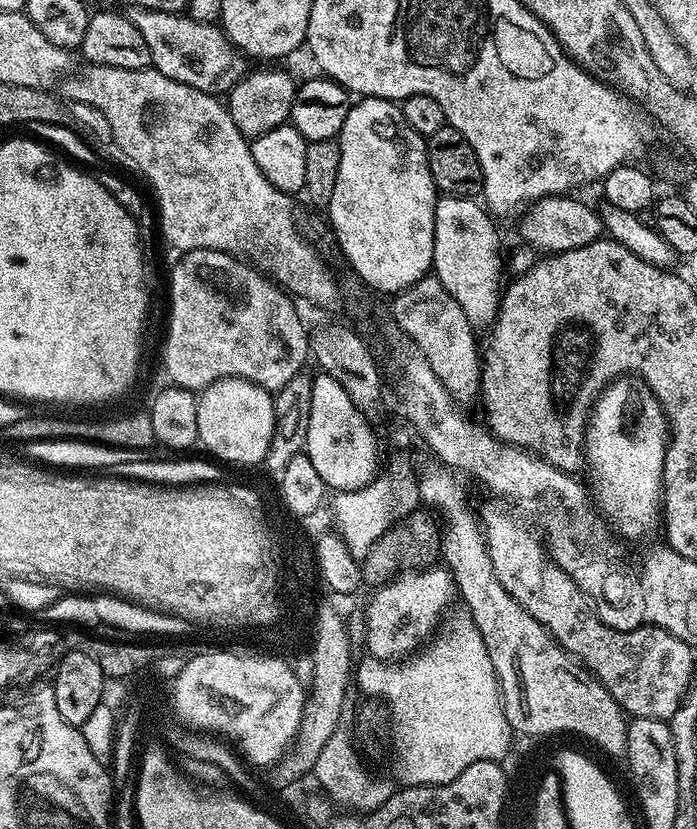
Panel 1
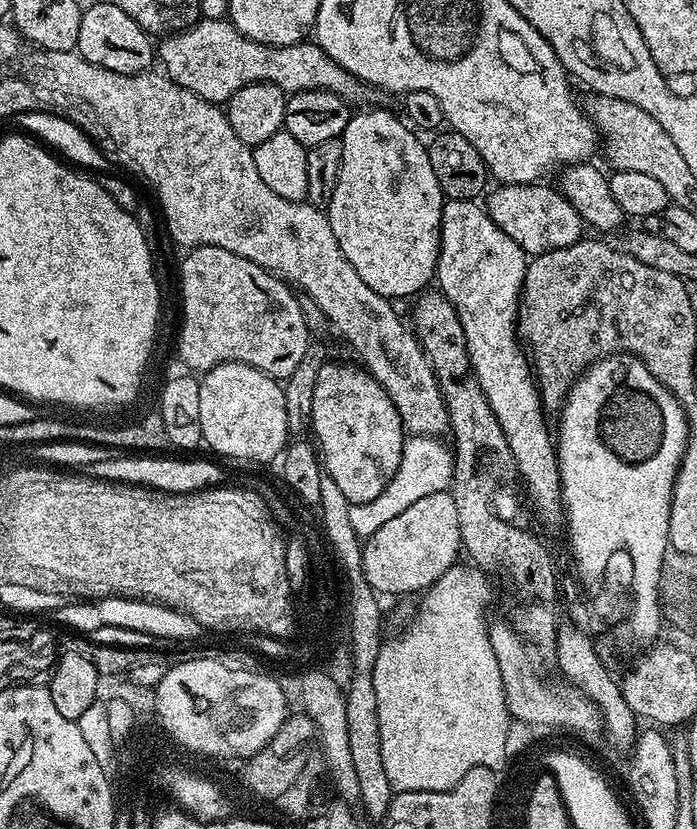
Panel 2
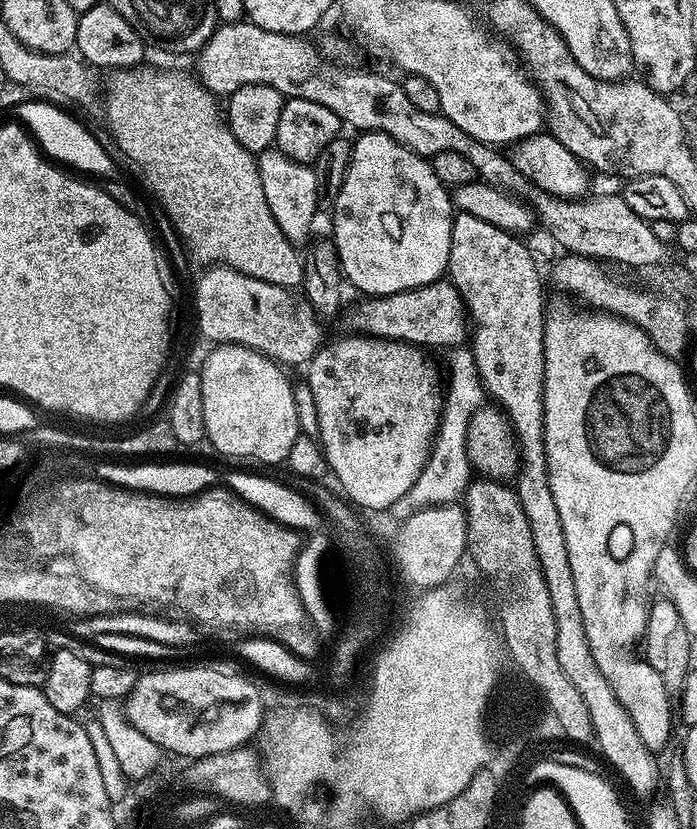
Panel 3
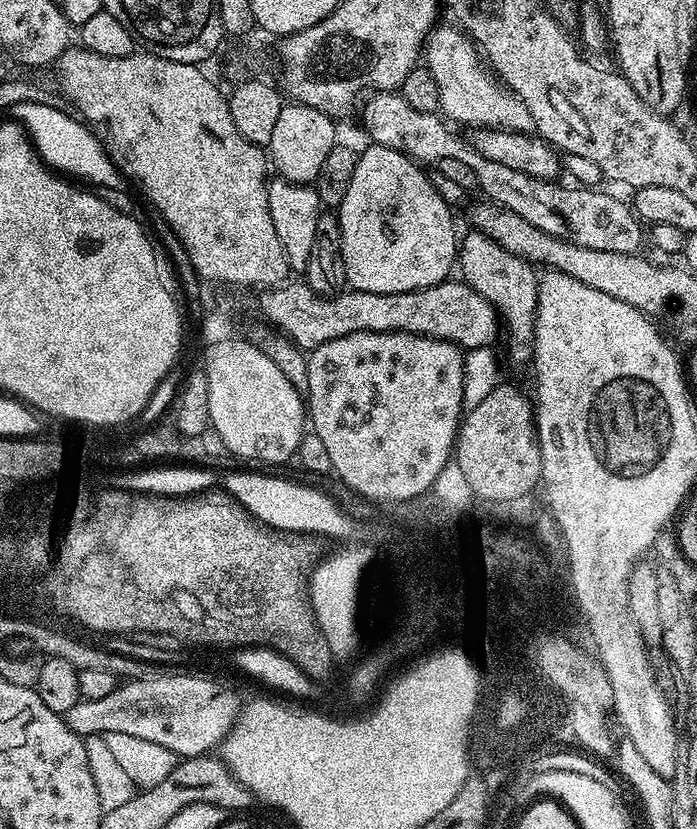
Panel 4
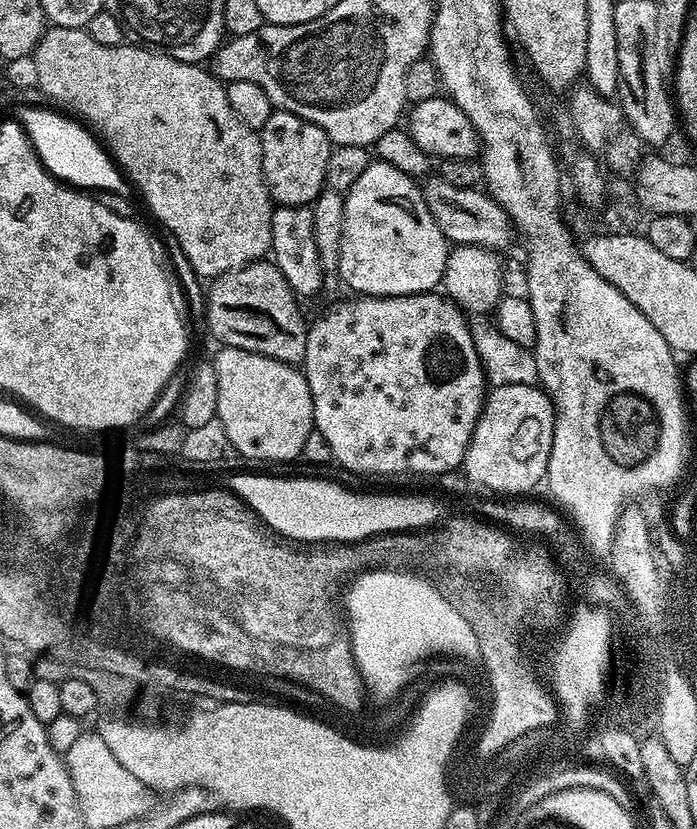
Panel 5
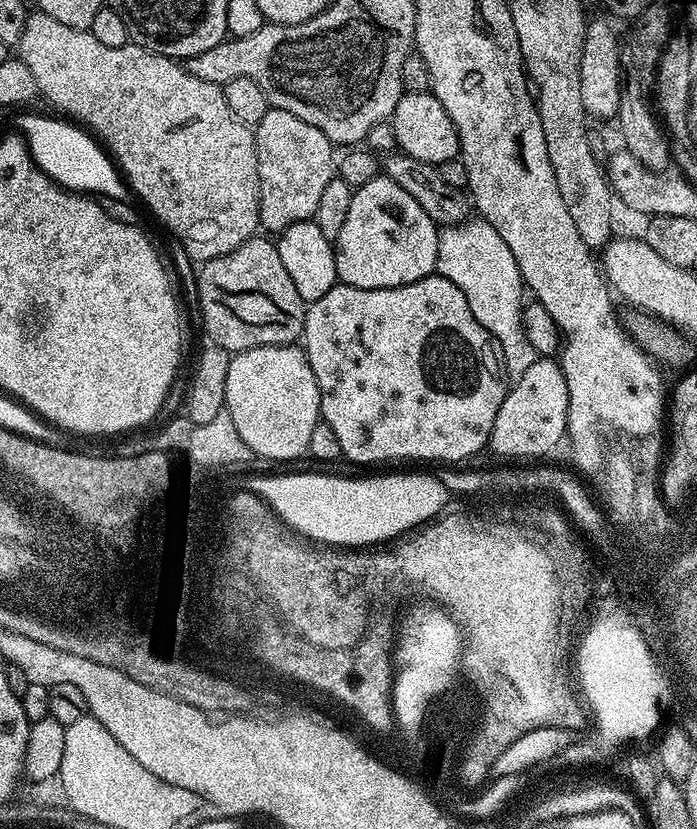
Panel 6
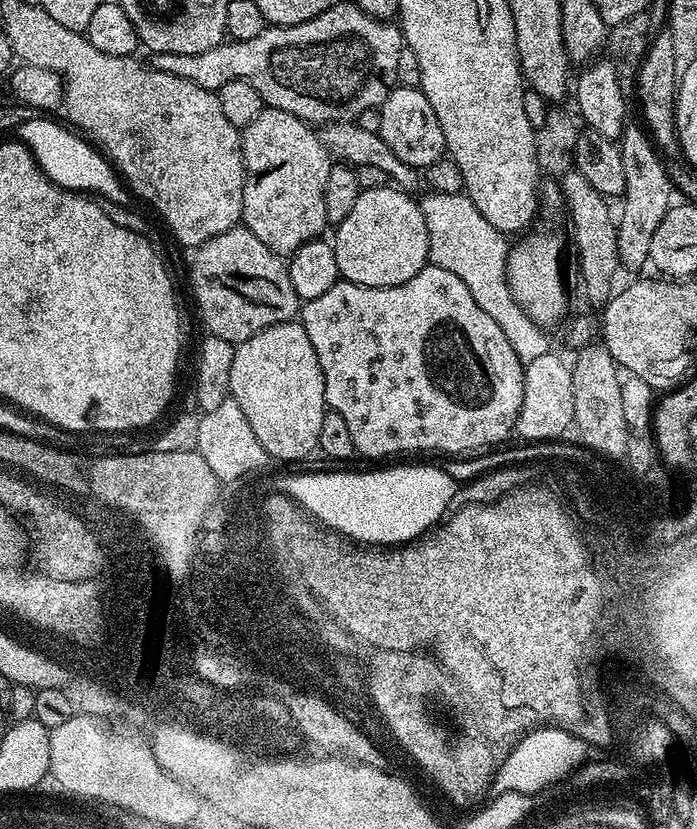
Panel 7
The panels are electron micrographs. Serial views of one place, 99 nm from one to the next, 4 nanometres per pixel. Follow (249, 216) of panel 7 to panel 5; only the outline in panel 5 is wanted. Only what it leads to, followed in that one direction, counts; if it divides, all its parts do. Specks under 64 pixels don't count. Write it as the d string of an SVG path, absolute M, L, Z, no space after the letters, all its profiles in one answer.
M273 111L264 128L259 129L262 146L264 180L268 183L268 194L277 205L286 208L302 208L324 191L326 185L326 162L334 147L328 135L316 124L298 118L289 112Z

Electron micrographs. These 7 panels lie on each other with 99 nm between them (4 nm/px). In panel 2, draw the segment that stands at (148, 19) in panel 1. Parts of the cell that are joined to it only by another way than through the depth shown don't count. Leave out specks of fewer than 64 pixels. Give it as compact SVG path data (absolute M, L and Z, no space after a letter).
M225 18L222 20L201 19L190 28L182 32L168 34L163 37L164 40L158 44L158 60L164 63L163 71L178 86L190 90L196 96L208 100L211 104L220 106L231 98L242 86L247 84L273 84L278 86L285 94L294 92L329 92L338 94L338 98L347 100L349 105L360 106L363 100L369 100L367 103L372 106L381 103L381 89L372 87L371 84L364 83L354 74L350 74L342 66L330 59L324 51L319 48L315 42L301 42L291 44L290 46L270 46L262 42L254 42L246 38L233 26L232 21Z

